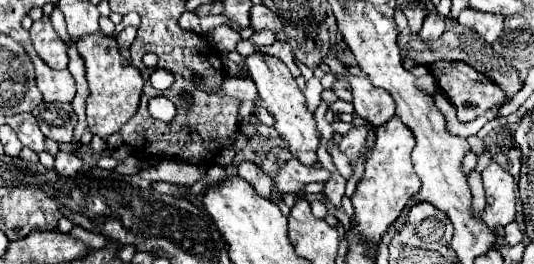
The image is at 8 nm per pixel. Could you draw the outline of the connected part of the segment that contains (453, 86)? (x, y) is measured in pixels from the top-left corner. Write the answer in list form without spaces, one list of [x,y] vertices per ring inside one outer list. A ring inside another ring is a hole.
[[[438,61],[438,63],[432,63],[428,67],[430,67],[430,73],[434,75],[436,83],[444,89],[446,97],[454,103],[454,107],[458,111],[458,121],[462,121],[462,123],[474,121],[486,109],[502,105],[508,99],[506,93],[494,81],[490,81],[486,75],[478,73],[476,69],[472,69],[470,65],[466,65],[462,61]]]

